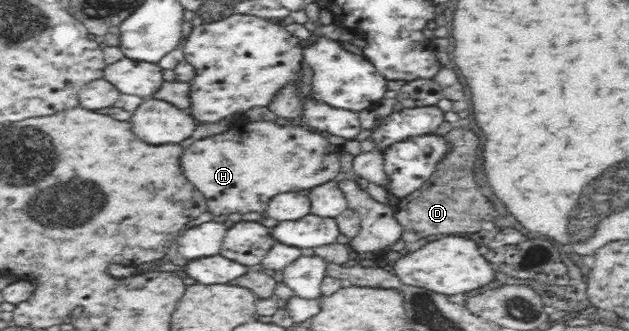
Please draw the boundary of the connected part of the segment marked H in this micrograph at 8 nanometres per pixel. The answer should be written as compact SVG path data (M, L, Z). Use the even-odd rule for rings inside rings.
M244 120L242 124L192 142L182 154L182 170L186 179L194 186L195 190L203 195L207 201L206 210L214 216L221 214L248 214L266 210L268 202L278 194L298 193L301 190L311 190L326 182L334 180L342 173L340 167L340 154L342 146L331 144L327 138L316 130L304 130L300 126L280 126L272 120Z

